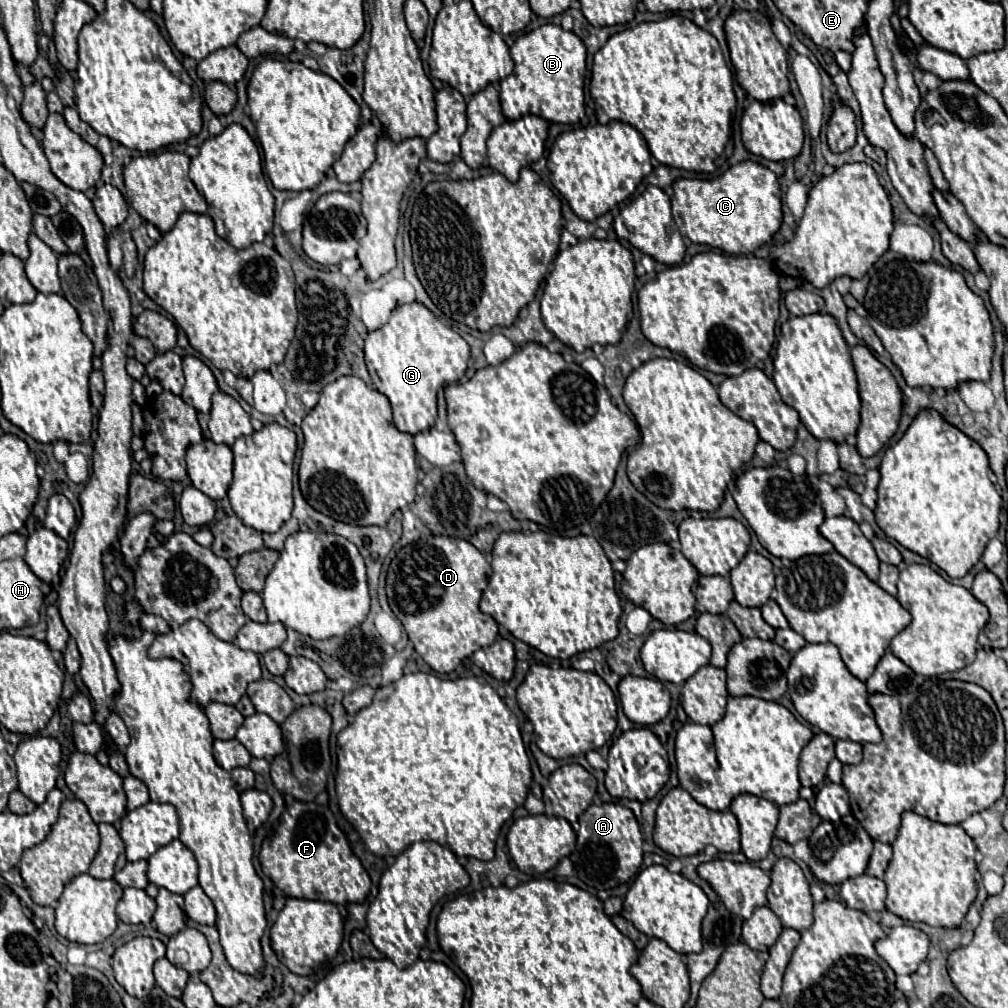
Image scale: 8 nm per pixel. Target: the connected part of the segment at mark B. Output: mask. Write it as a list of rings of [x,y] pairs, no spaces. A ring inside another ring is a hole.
[[[547,23],[521,35],[509,49],[515,69],[501,81],[501,107],[509,121],[523,115],[539,115],[553,123],[577,123],[585,115],[583,79],[585,45],[573,33]]]

